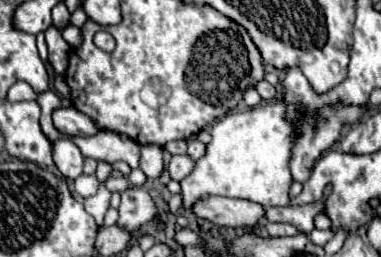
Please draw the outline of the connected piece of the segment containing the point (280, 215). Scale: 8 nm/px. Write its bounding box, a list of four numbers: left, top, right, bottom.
[265,201,325,235]

